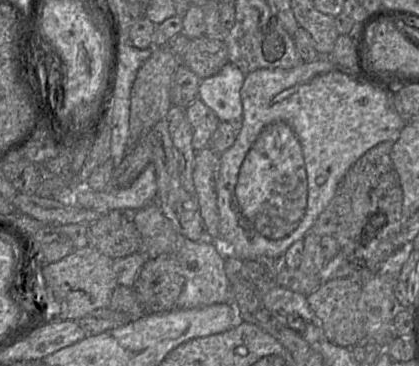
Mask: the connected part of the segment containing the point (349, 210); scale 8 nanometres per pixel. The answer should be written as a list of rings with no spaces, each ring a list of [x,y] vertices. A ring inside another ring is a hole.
[[[385,141],[369,149],[346,172],[337,186],[328,208],[338,216],[334,238],[340,251],[353,264],[365,266],[377,245],[395,236],[403,225],[403,192],[399,176],[390,157],[394,141]]]

